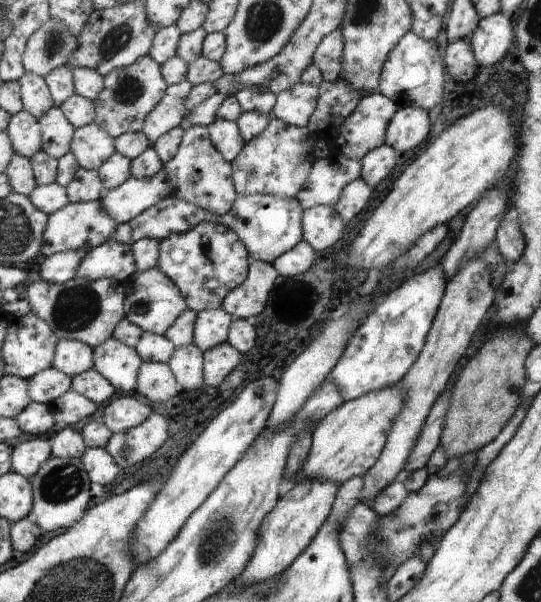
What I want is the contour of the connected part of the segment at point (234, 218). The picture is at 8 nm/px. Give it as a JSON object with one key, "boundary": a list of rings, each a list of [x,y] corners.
{"boundary":[[[238,195],[232,208],[223,214],[219,221],[236,233],[236,236],[244,243],[250,257],[257,261],[272,263],[275,258],[303,241],[303,212],[303,207],[296,197]]]}

